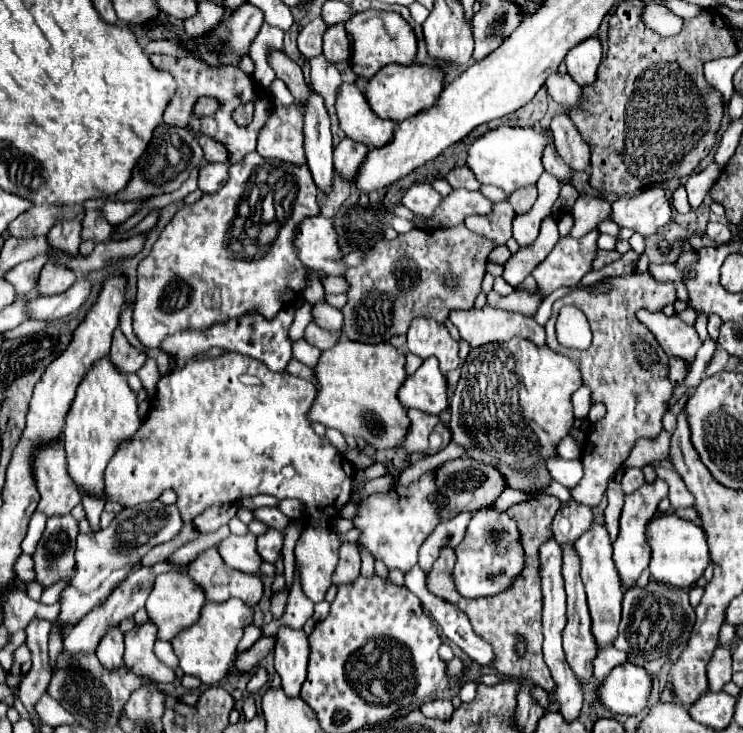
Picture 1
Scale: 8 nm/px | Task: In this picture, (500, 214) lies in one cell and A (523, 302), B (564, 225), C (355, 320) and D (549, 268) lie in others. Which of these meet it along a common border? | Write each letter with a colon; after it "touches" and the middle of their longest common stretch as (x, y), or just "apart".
A: apart
B: apart
C: touches (479, 234)
D: apart

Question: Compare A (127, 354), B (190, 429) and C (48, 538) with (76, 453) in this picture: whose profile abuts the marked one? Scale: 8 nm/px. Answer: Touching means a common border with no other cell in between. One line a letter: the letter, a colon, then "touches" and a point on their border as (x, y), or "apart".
A: touches (116, 365)
B: touches (114, 455)
C: apart

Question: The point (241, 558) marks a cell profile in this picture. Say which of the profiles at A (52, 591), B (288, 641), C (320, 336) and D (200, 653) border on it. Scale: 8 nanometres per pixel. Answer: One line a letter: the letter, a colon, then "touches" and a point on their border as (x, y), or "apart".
A: apart
B: apart
C: apart
D: apart

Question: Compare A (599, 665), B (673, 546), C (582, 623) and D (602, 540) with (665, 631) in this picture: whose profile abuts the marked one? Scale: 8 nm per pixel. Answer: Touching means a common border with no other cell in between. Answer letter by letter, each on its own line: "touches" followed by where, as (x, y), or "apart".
A: touches (620, 649)
B: touches (668, 584)
C: apart
D: touches (620, 618)

